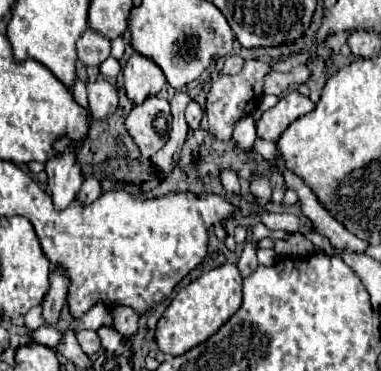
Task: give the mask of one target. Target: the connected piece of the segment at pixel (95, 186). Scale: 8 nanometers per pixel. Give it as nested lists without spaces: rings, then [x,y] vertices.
[[[93,176],[85,178],[85,182],[83,182],[83,186],[81,186],[79,194],[77,194],[77,200],[87,206],[89,202],[95,202],[99,196],[101,196],[101,182],[97,178],[93,178]]]

